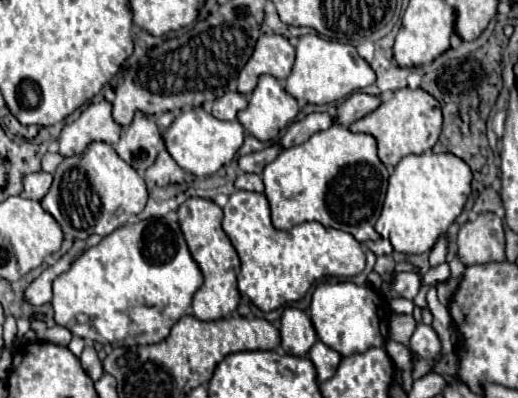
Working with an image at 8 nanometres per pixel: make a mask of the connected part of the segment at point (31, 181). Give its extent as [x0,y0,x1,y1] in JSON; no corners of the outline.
[22,172,52,200]

